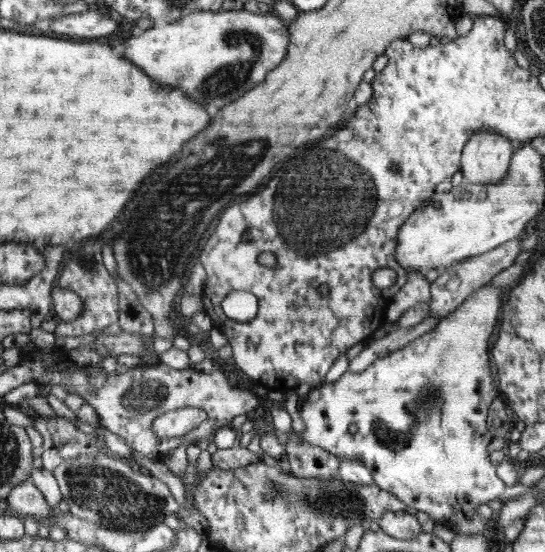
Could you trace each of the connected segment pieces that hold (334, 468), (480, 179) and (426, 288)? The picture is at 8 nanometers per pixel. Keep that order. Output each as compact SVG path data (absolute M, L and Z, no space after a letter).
M291 431L286 446L290 462L290 470L294 476L330 480L340 478L338 475L338 457L330 451L304 444L298 432Z
M478 130L466 143L461 158L461 172L465 182L498 184L509 174L513 159L512 144L498 132Z
M409 273L409 281L398 291L395 298L390 302L386 310L386 323L396 323L402 314L407 313L410 308L416 308L423 303L431 304L431 284L427 282L423 273Z

